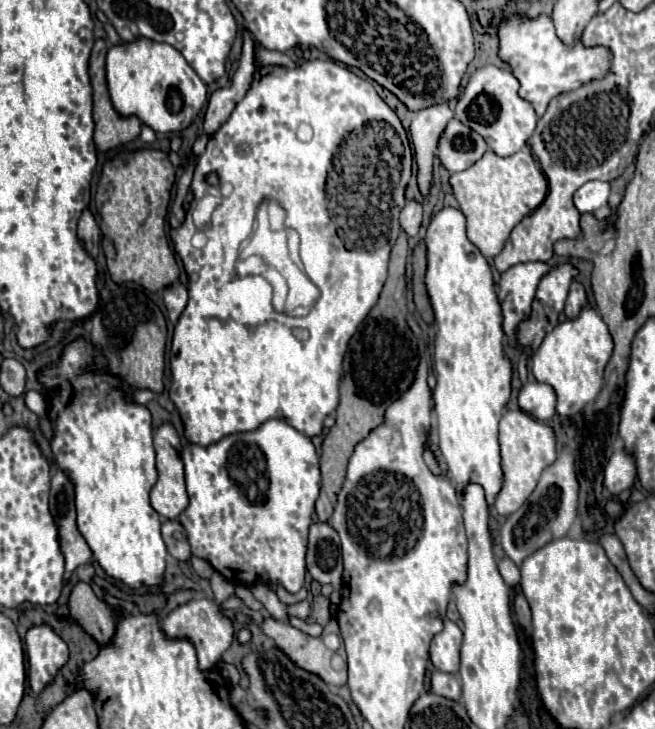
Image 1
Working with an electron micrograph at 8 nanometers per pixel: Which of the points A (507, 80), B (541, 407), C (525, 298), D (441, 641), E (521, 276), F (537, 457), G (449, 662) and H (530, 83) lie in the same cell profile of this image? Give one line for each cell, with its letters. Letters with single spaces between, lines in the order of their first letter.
A
B
C E
D G
F
H

